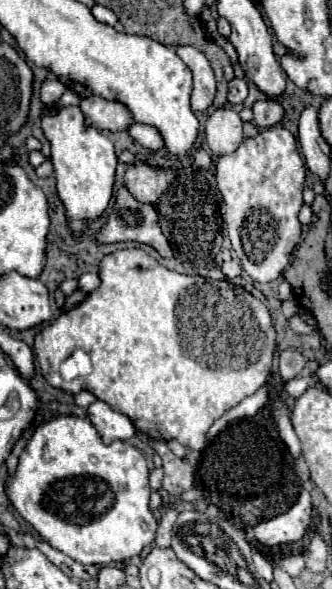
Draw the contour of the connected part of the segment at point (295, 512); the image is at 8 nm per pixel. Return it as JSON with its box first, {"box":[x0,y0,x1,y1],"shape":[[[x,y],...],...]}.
{"box":[254,490,312,546],"shape":[[[302,490],[296,504],[288,512],[254,526],[254,536],[264,546],[276,546],[276,540],[280,540],[278,544],[282,544],[286,538],[290,540],[304,538],[310,532],[310,522],[312,498],[308,490]]]}

